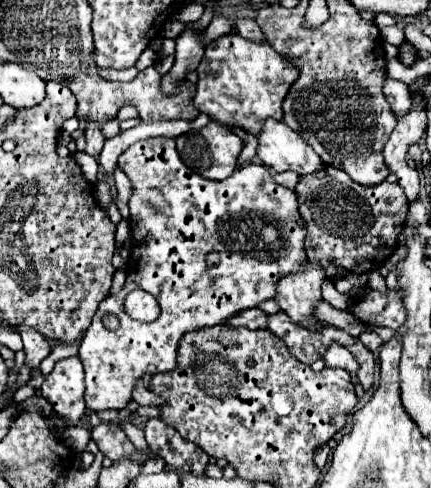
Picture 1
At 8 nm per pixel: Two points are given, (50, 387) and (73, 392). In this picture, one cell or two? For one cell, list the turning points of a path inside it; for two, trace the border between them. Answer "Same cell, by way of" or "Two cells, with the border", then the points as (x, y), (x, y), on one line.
Same cell, by way of (62, 391)

